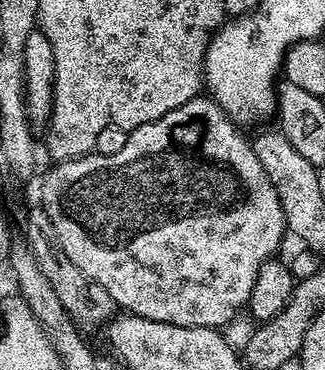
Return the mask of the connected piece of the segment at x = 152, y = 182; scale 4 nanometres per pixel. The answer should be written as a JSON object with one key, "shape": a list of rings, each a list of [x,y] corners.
{"shape":[[[199,94],[184,102],[184,106],[164,114],[164,118],[129,129],[124,147],[116,150],[116,154],[94,152],[88,156],[77,156],[75,160],[59,160],[43,178],[40,207],[46,211],[48,218],[52,218],[52,230],[56,230],[58,245],[64,254],[68,254],[68,258],[72,258],[72,262],[76,262],[76,266],[80,266],[82,273],[92,278],[92,282],[104,286],[108,294],[112,294],[115,305],[123,313],[176,326],[222,330],[241,308],[243,311],[249,305],[252,286],[256,286],[256,274],[260,274],[260,266],[264,266],[266,260],[277,253],[274,251],[281,246],[282,235],[287,235],[288,229],[276,186],[268,182],[268,174],[264,174],[264,166],[260,166],[260,158],[256,158],[253,143],[249,139],[245,140],[238,132],[241,132],[239,125],[226,115],[226,111],[213,98]]]}

